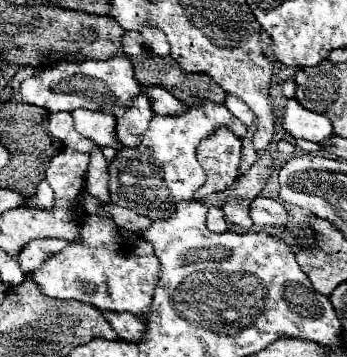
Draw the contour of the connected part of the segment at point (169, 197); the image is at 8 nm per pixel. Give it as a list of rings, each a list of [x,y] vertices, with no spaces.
[[[194,98],[194,102],[186,106],[182,116],[154,116],[146,134],[142,134],[140,146],[126,146],[118,150],[114,160],[108,164],[108,190],[112,196],[110,202],[156,220],[166,218],[174,210],[176,202],[192,200],[194,192],[206,182],[206,174],[204,170],[200,170],[196,160],[196,148],[200,140],[208,138],[222,124],[228,126],[238,138],[246,136],[248,128],[238,118],[234,118],[234,114],[230,114],[224,104],[210,100]]]

